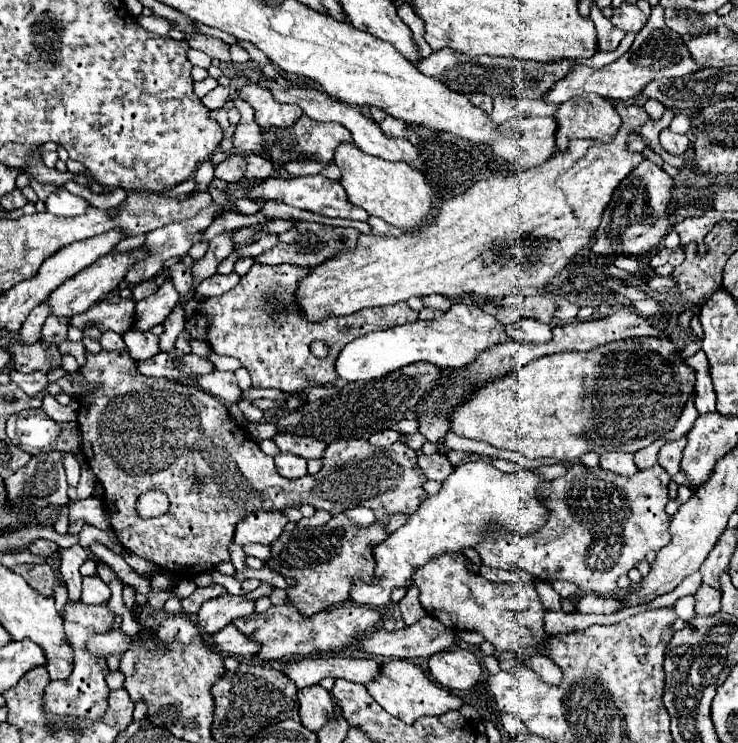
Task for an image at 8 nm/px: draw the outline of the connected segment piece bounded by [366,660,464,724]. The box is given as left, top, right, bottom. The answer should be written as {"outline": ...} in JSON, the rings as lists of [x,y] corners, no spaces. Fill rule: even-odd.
{"outline":[[[392,660],[392,662],[384,664],[382,674],[374,682],[366,684],[366,688],[372,694],[372,698],[388,714],[400,718],[406,724],[414,724],[422,716],[440,716],[440,714],[446,714],[450,710],[460,710],[460,706],[464,704],[460,696],[434,684],[420,666],[416,666],[408,660]]]}

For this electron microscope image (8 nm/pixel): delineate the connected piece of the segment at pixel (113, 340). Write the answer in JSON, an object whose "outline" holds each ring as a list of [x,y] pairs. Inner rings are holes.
{"outline":[[[106,332],[106,334],[102,334],[100,344],[102,344],[102,348],[108,350],[108,352],[112,352],[112,350],[114,350],[114,352],[118,352],[118,350],[126,350],[126,344],[124,344],[122,336],[118,336],[118,334],[114,334],[114,332]]]}

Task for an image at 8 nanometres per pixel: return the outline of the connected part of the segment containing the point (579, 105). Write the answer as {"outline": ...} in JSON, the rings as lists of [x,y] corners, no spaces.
{"outline":[[[596,94],[578,96],[560,104],[554,118],[558,122],[558,150],[566,150],[568,140],[572,138],[596,138],[610,142],[620,128],[620,116],[612,102]]]}

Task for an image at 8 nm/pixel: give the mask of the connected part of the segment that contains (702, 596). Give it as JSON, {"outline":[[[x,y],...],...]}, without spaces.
{"outline":[[[700,586],[698,592],[694,594],[696,598],[696,614],[698,616],[710,616],[720,612],[720,592],[710,586]]]}

